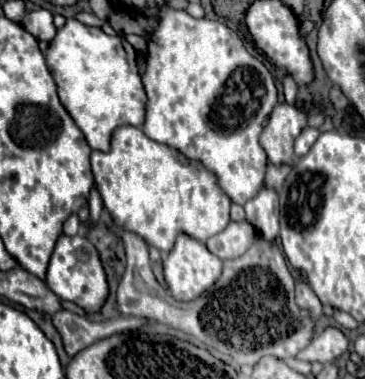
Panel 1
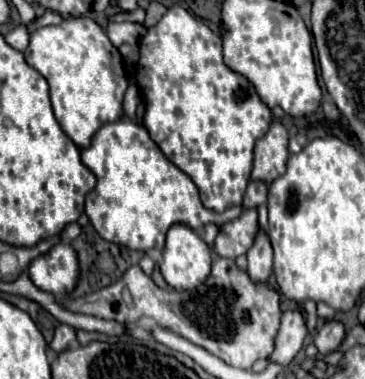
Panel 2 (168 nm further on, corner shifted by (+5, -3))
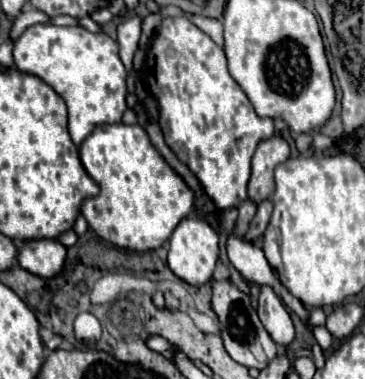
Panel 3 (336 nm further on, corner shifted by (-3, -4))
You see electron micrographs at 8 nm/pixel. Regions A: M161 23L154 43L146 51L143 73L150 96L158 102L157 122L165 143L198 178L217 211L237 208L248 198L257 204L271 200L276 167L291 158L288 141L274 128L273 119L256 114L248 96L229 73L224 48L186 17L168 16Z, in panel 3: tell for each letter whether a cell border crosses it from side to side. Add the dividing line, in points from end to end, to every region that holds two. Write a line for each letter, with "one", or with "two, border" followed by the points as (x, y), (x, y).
A: two, border (276, 131), (271, 137), (265, 138), (253, 152), (250, 176), (247, 182), (248, 197)

